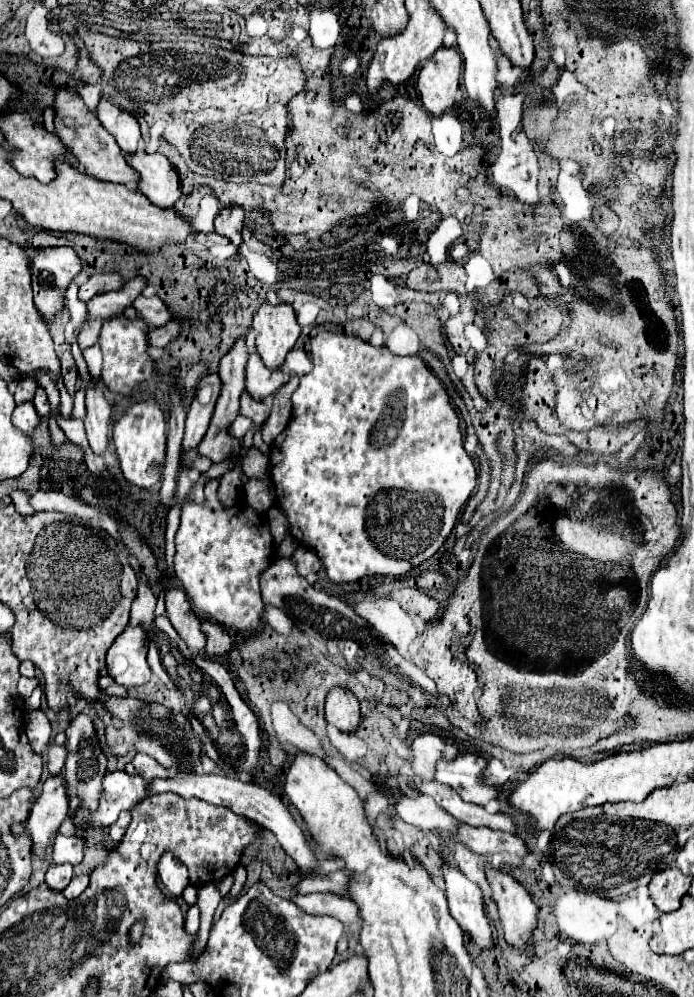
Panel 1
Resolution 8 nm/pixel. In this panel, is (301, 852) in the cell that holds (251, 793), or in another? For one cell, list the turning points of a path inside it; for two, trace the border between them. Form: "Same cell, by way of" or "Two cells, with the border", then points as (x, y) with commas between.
Same cell, by way of (276, 811), (301, 850)

